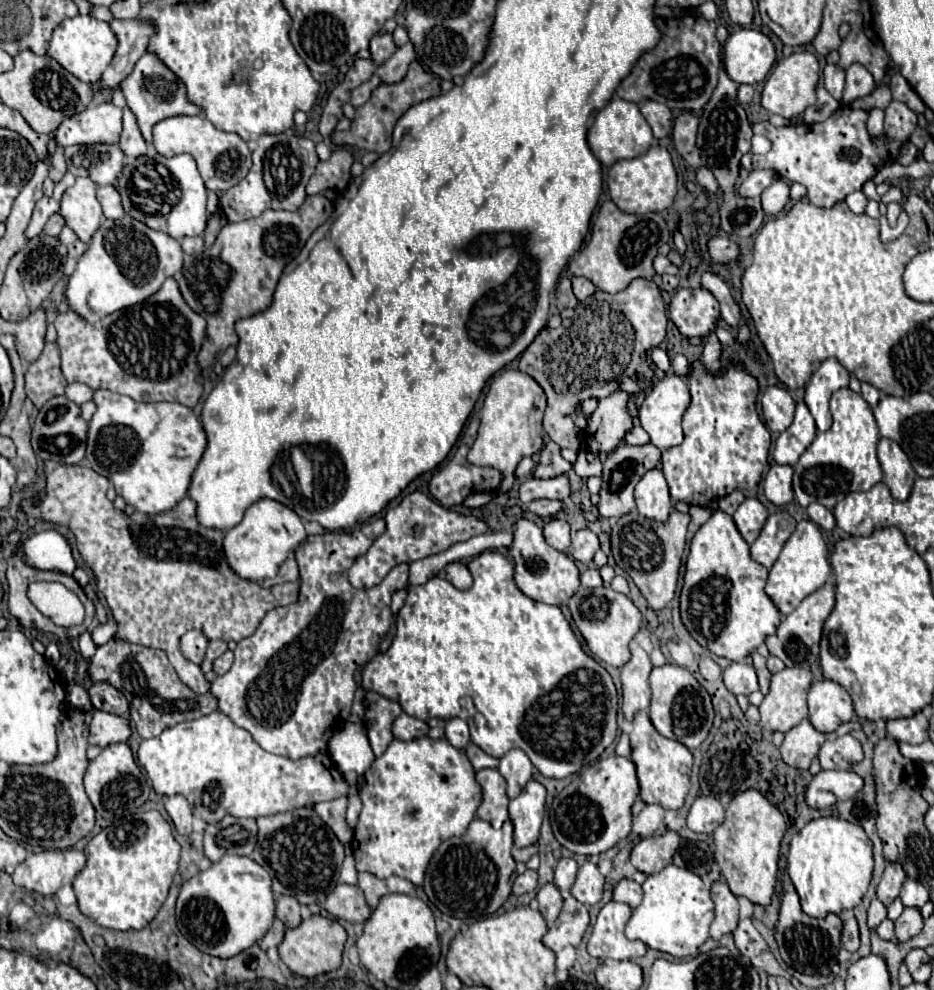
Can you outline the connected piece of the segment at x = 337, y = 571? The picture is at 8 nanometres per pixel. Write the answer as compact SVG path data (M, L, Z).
M378 517L372 523L364 523L352 531L326 531L324 535L312 535L296 549L296 561L300 565L300 597L294 605L268 611L260 627L252 637L238 643L234 651L232 667L212 683L212 693L218 699L220 711L228 715L238 727L250 731L254 741L276 755L290 759L314 757L326 749L328 739L334 735L334 725L344 725L350 715L354 699L354 671L368 663L378 653L378 643L392 629L394 617L390 611L390 597L396 589L408 585L408 573L400 573L400 579L386 581L378 589L356 589L348 583L346 571L352 561L362 555L384 531L384 519Z

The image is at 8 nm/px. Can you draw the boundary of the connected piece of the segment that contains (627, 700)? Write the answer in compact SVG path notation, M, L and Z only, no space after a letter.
M630 643L632 659L622 667L622 711L628 721L638 711L646 711L650 707L650 685L648 675L652 671L652 663L648 653L636 643Z

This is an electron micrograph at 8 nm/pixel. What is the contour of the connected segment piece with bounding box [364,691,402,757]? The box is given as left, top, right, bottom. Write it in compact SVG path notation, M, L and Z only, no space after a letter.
M374 691L366 693L368 697L368 707L364 715L364 725L368 729L368 739L372 745L374 755L382 755L390 741L394 739L392 735L392 721L402 713L400 705L396 701L384 699L382 695L376 695Z

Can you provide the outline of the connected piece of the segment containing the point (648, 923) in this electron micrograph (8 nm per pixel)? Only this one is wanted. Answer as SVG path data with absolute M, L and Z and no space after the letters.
M668 865L646 879L644 901L634 909L626 925L626 937L640 939L650 949L658 949L674 957L696 957L698 947L708 939L712 919L714 903L702 879L688 869Z

